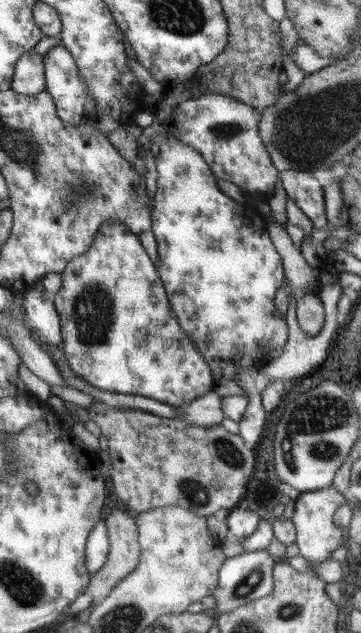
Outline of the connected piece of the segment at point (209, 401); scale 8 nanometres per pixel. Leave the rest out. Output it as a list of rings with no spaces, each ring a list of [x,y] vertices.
[[[211,390],[207,394],[201,396],[179,408],[179,421],[185,421],[187,424],[195,424],[195,426],[211,427],[221,425],[225,415],[223,415],[223,396]]]

